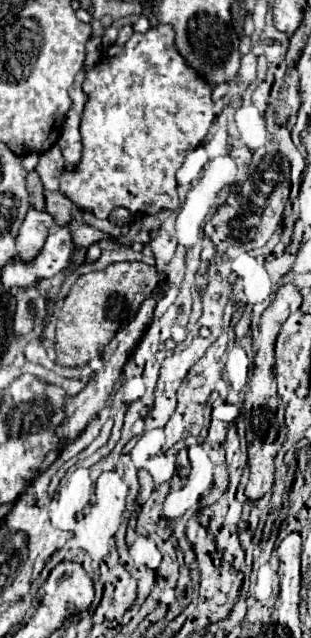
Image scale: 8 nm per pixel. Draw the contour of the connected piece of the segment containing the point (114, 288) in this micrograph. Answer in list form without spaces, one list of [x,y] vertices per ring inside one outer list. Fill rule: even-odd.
[[[144,262],[110,264],[100,272],[84,274],[76,280],[56,322],[56,364],[58,366],[86,366],[100,350],[114,338],[114,334],[128,326],[140,304],[158,286],[158,272]]]

